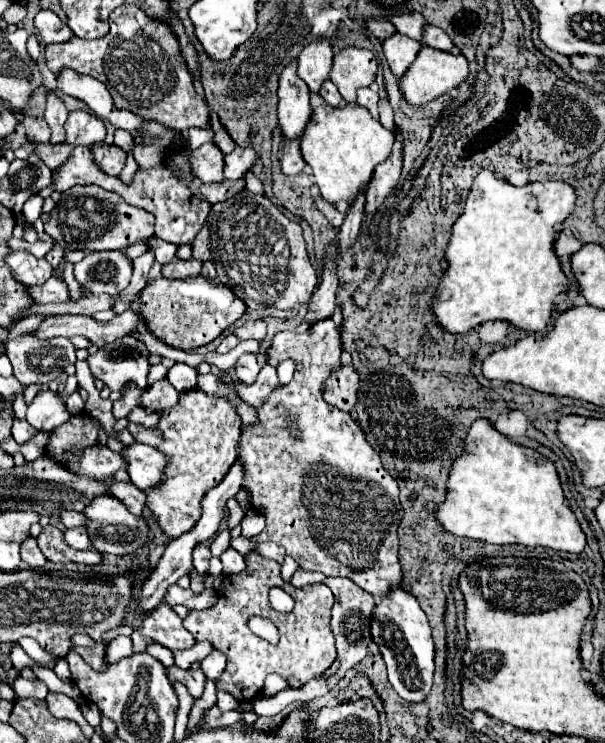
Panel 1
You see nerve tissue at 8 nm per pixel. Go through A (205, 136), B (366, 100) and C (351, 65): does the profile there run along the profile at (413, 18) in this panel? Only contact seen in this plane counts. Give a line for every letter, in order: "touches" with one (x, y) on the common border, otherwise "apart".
A: apart
B: apart
C: apart

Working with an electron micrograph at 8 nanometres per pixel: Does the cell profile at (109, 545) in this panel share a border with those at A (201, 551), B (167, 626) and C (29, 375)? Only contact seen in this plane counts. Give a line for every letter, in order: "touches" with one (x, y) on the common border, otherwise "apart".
A: apart
B: apart
C: apart

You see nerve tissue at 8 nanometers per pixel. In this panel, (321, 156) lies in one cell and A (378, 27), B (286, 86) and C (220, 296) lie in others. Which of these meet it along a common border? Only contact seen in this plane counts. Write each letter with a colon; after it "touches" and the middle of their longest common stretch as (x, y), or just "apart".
A: apart
B: touches (306, 124)
C: apart

